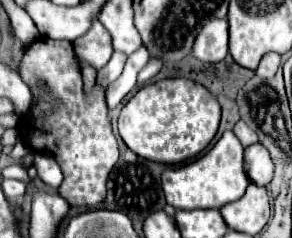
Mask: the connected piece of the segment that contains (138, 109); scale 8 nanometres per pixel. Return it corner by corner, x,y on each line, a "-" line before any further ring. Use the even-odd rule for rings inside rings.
174,77
142,87
120,111
118,131
122,141
144,159
158,163
184,163
200,155
214,139
220,125
220,103
192,79

